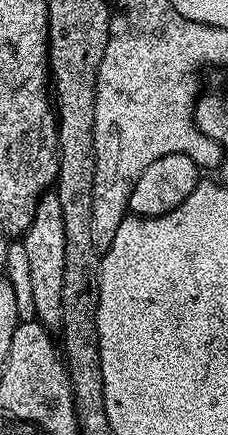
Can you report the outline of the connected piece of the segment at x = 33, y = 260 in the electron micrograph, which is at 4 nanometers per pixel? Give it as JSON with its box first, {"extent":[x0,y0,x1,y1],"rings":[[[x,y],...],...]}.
{"extent":[22,191,66,330],"rings":[[[45,191],[40,194],[34,219],[30,227],[22,235],[24,241],[24,261],[28,264],[28,293],[32,296],[32,309],[35,320],[45,329],[55,330],[62,323],[62,278],[66,276],[66,227],[62,223],[62,203],[58,203],[55,191]]]}

